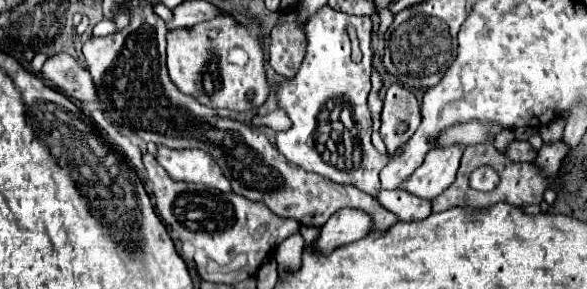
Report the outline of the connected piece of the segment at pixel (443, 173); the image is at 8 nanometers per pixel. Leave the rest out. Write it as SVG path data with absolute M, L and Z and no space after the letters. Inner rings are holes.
M461 145L431 149L425 155L423 165L411 175L411 179L407 179L407 183L403 183L401 189L407 189L431 201L435 195L443 193L443 189L455 181L461 155L463 155Z

